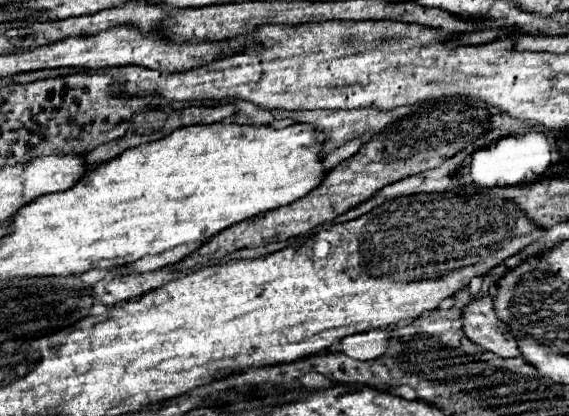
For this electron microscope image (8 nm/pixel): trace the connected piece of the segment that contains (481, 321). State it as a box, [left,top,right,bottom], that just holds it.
[463,296,521,358]

